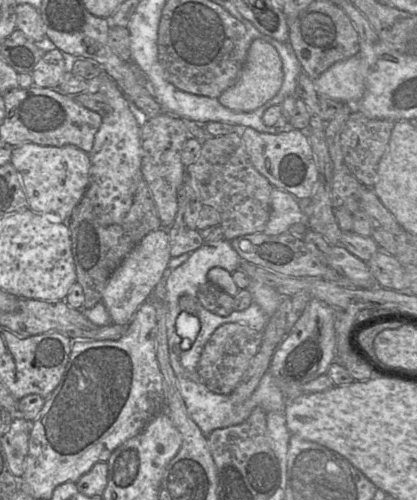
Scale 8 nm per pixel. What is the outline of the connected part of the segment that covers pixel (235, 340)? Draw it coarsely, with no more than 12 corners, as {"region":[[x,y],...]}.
{"region":[[225,323],[205,344],[196,372],[231,394],[263,333]]}

